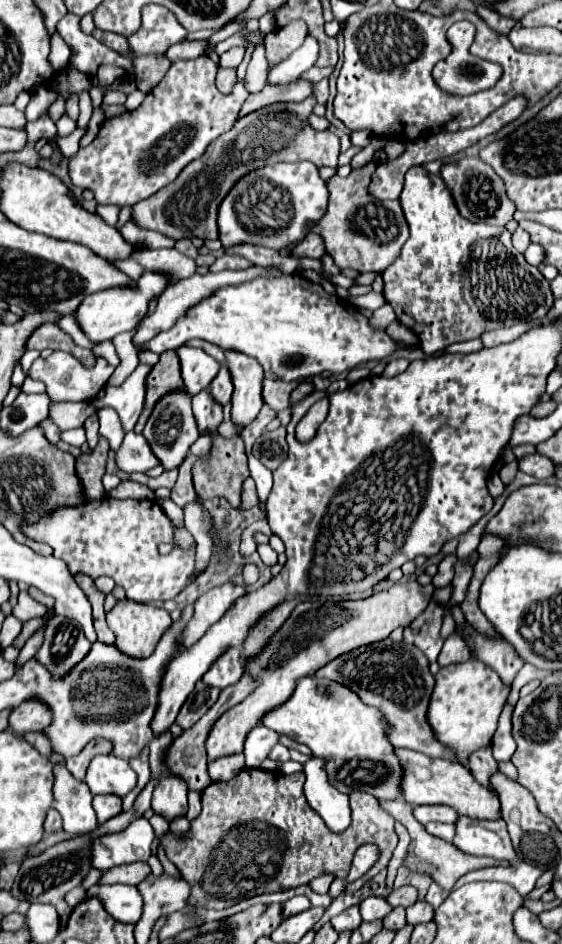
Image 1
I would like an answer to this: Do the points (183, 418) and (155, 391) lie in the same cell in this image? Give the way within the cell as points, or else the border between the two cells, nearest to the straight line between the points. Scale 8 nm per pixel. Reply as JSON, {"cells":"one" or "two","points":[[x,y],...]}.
{"cells":"two","points":[[143,434],[146,422],[155,410],[156,404],[166,394],[185,391]]}

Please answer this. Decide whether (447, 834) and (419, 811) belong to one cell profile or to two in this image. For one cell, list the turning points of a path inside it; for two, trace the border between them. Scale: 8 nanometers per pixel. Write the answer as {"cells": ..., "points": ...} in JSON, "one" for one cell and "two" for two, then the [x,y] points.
{"cells":"two","points":[[425,825],[429,824],[430,822],[455,824]]}

